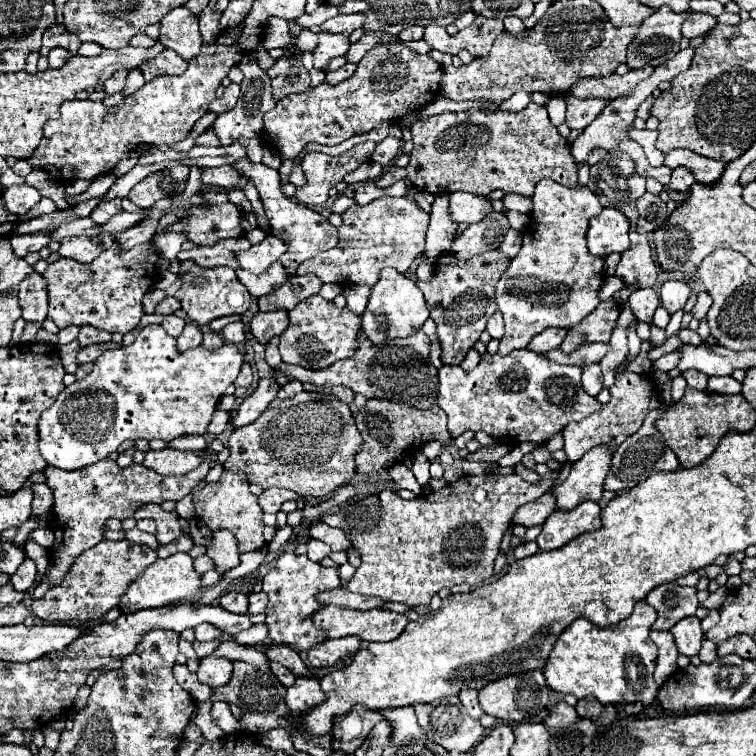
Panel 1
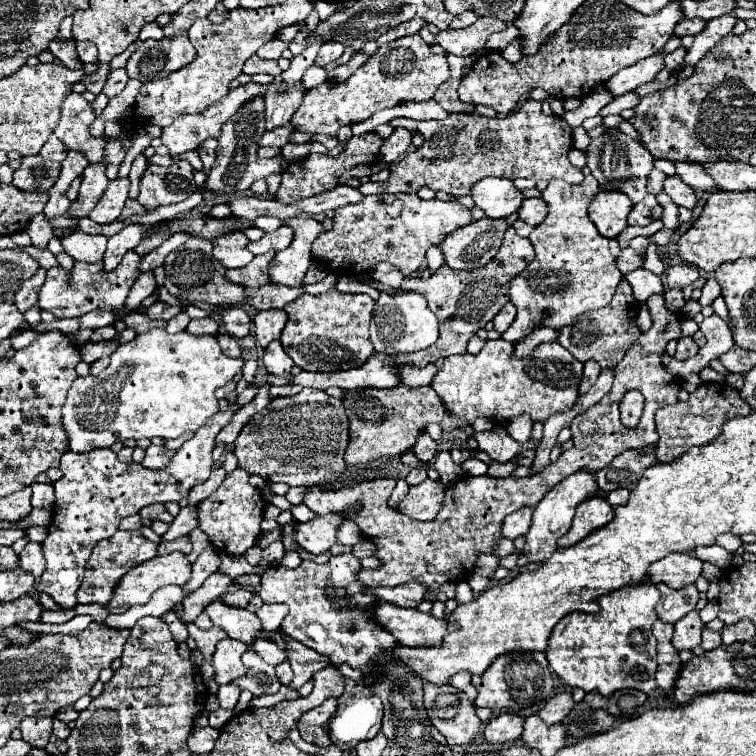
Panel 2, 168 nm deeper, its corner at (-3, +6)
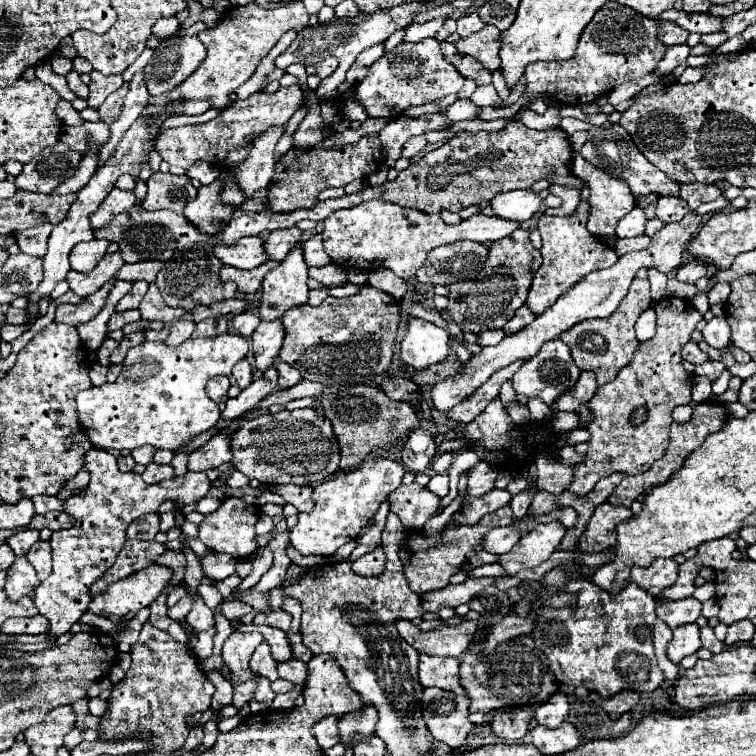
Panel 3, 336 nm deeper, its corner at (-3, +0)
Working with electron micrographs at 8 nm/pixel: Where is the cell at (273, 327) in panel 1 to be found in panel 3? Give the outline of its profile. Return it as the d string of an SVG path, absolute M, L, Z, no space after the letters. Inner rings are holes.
M271 320L271 322L261 322L257 326L257 330L251 336L251 344L253 344L253 356L255 356L255 366L257 370L265 372L273 360L277 358L281 344L283 344L283 324L281 320Z

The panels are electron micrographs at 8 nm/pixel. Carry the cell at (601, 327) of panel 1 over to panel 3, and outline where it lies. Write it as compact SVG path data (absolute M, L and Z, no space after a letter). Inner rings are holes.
M639 270L633 284L631 284L631 290L629 290L627 298L623 298L619 310L615 310L615 314L611 314L611 318L593 318L593 320L587 320L587 322L579 322L571 330L563 332L559 338L571 348L573 360L579 366L579 370L595 372L599 386L609 384L609 382L615 380L619 370L633 360L635 350L639 348L639 340L635 338L633 328L635 328L637 318L651 304L653 304L653 300L651 300L651 294L649 294L647 270Z

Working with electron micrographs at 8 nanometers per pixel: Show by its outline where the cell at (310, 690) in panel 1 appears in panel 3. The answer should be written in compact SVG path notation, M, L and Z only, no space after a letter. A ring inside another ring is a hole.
M329 716L329 718L323 718L321 722L317 722L313 726L313 732L315 732L315 738L323 750L327 750L339 742L339 728L337 728L335 716Z

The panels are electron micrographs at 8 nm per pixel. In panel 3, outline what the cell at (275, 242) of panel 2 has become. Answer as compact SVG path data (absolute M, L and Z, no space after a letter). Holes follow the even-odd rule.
M293 226L293 228L281 228L281 230L271 232L269 240L265 242L265 250L267 250L267 254L269 254L271 260L279 260L281 262L289 254L289 250L295 244L299 244L301 240L303 240L303 232L297 226Z

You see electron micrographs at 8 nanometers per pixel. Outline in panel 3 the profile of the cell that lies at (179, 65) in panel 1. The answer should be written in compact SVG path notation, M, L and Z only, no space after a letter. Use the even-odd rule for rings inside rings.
M181 36L161 42L151 62L145 66L147 88L151 96L159 96L179 86L205 60L207 50L197 36Z

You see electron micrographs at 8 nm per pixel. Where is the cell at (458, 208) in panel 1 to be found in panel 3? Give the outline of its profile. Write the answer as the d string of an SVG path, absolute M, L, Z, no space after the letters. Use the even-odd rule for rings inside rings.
M515 190L493 198L491 208L501 218L525 222L541 210L541 202L543 202L541 196L533 190Z

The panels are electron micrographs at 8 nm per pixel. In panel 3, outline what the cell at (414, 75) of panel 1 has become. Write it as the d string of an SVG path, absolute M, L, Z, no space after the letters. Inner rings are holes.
M425 38L417 44L403 42L397 48L397 54L401 54L395 60L389 60L387 56L379 58L367 76L355 86L355 100L365 106L367 114L373 118L395 118L401 116L403 110L417 104L435 102L447 94L457 94L465 82L465 78L457 72L453 64L449 64L443 58L441 44L435 38Z

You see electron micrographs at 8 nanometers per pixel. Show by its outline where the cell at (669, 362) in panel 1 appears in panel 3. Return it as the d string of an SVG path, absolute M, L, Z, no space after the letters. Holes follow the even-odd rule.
M687 342L685 344L685 348L683 348L683 358L687 360L687 362L691 362L691 364L703 364L703 362L707 362L709 360L709 356L697 346L697 342Z

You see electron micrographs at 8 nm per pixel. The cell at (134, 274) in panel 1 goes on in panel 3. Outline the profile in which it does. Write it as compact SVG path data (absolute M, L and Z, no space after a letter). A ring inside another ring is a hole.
M107 282L101 290L97 290L95 294L91 294L91 298L85 298L79 306L71 306L71 304L59 304L57 312L55 312L55 322L63 322L69 326L79 326L85 324L89 320L93 320L99 310L105 306L107 294L113 288L113 282Z

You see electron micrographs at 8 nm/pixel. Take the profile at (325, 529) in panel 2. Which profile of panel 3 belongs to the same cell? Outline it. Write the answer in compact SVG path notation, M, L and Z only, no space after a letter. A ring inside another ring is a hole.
M369 458L359 468L335 476L331 480L325 480L323 484L317 484L313 490L313 510L307 514L299 514L299 522L291 528L291 544L301 554L309 556L331 556L335 554L343 544L355 540L363 526L375 516L381 502L387 500L387 496L401 484L405 470L399 462L389 458Z

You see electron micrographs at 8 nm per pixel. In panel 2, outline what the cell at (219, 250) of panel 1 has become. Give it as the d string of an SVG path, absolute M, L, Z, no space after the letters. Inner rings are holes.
M241 230L217 236L211 244L215 260L225 268L241 268L253 258L253 254L245 248L249 244L249 238Z

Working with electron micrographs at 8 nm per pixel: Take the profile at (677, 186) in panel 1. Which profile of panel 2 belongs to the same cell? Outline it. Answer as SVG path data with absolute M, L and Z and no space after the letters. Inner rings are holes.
M673 174L673 176L669 176L669 178L665 180L663 190L671 196L671 200L673 200L677 206L693 208L693 206L697 204L695 190L693 190L689 184L685 184L685 182L681 180L681 176L677 176L677 174Z

